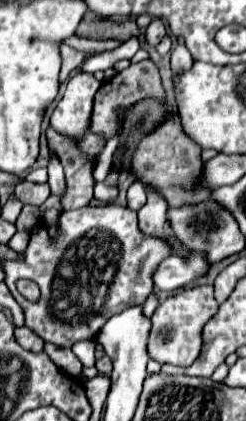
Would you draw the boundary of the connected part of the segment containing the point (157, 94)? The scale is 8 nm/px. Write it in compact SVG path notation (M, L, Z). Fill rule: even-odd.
M143 60L139 64L131 64L127 70L117 72L111 80L105 80L103 86L97 90L95 96L95 106L93 106L93 114L91 114L91 132L95 134L103 134L105 140L109 140L113 136L113 128L119 128L119 114L117 108L131 108L133 104L147 100L147 98L155 98L155 100L165 100L165 90L161 86L161 78L159 78L159 70L151 60Z

